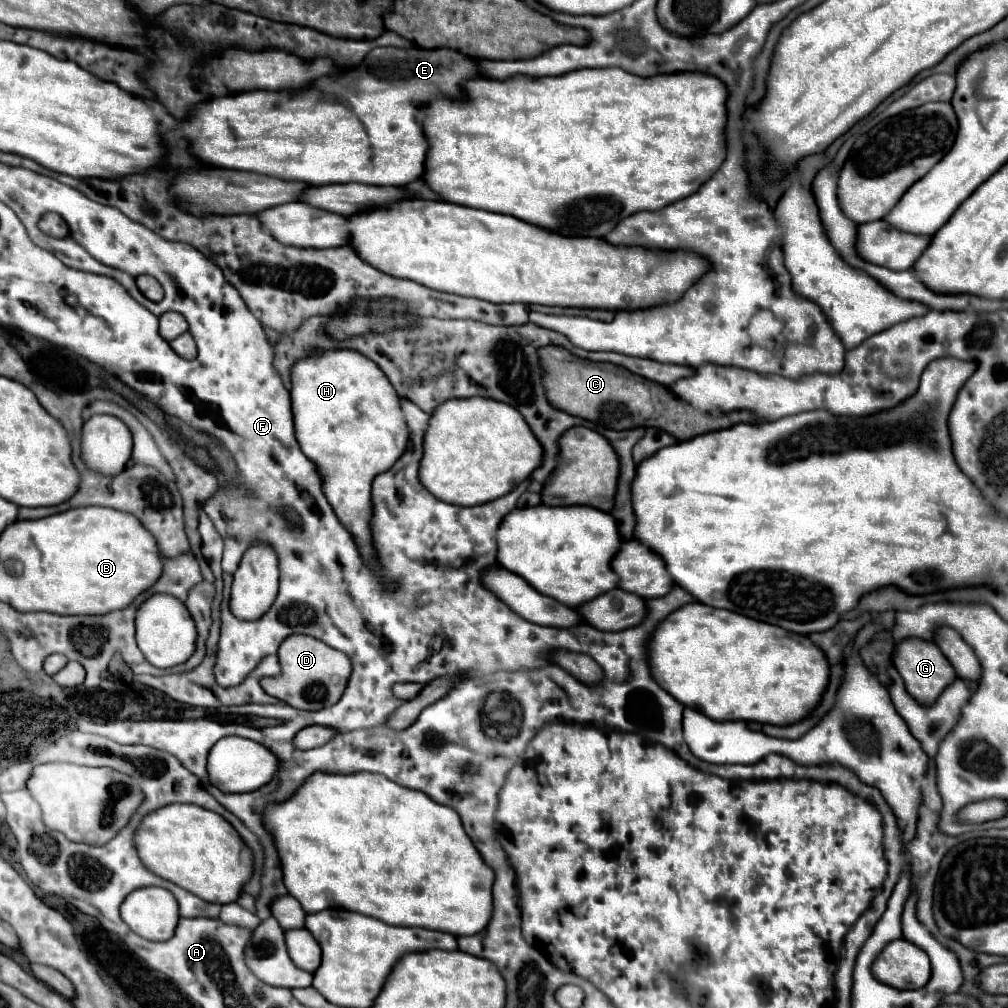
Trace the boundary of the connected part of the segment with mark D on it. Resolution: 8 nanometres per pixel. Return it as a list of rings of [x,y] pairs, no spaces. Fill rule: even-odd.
[[[308,635],[286,637],[278,649],[278,657],[280,657],[280,665],[282,665],[282,675],[262,679],[260,681],[262,689],[268,695],[272,695],[296,709],[320,711],[324,707],[338,703],[338,699],[342,697],[346,683],[352,675],[352,663],[344,653],[340,653],[340,651],[328,647],[324,641],[320,641],[316,637],[308,637]]]

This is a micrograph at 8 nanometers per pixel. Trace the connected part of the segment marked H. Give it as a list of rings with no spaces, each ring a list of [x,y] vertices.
[[[328,351],[306,357],[292,367],[292,411],[296,439],[304,455],[316,465],[322,477],[322,489],[340,523],[352,533],[366,565],[380,567],[378,551],[372,539],[372,479],[384,473],[404,455],[408,447],[408,425],[400,409],[400,397],[380,367],[358,351]]]

